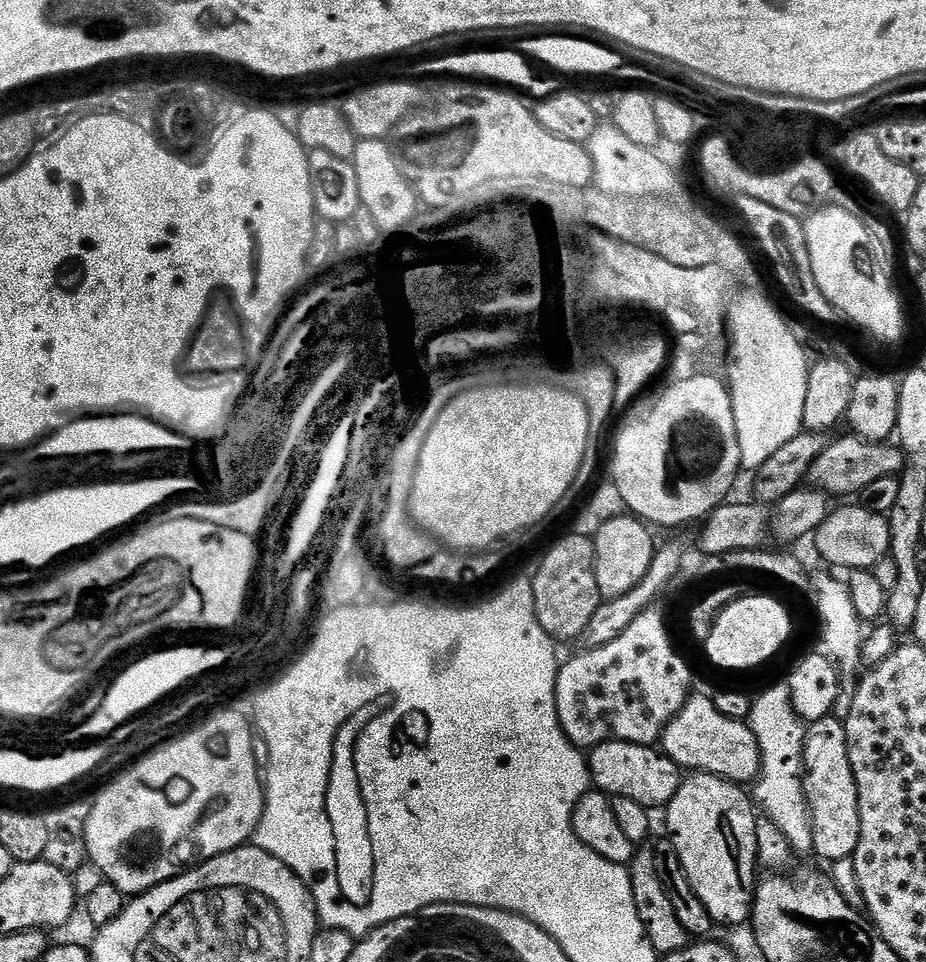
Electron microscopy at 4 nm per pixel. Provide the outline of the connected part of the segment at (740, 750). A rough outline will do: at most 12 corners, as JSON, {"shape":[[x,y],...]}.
{"shape":[[689,695],[665,728],[681,769],[736,786],[760,775],[760,747],[743,720]]}

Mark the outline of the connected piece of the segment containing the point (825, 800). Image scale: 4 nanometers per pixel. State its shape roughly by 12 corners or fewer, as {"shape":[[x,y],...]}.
{"shape":[[844,721],[805,735],[812,847],[847,861],[860,815]]}

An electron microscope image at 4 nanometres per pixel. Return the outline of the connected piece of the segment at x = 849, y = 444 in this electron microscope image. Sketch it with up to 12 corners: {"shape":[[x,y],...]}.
{"shape":[[847,434],[827,445],[806,477],[813,489],[855,497],[896,476],[891,443]]}

